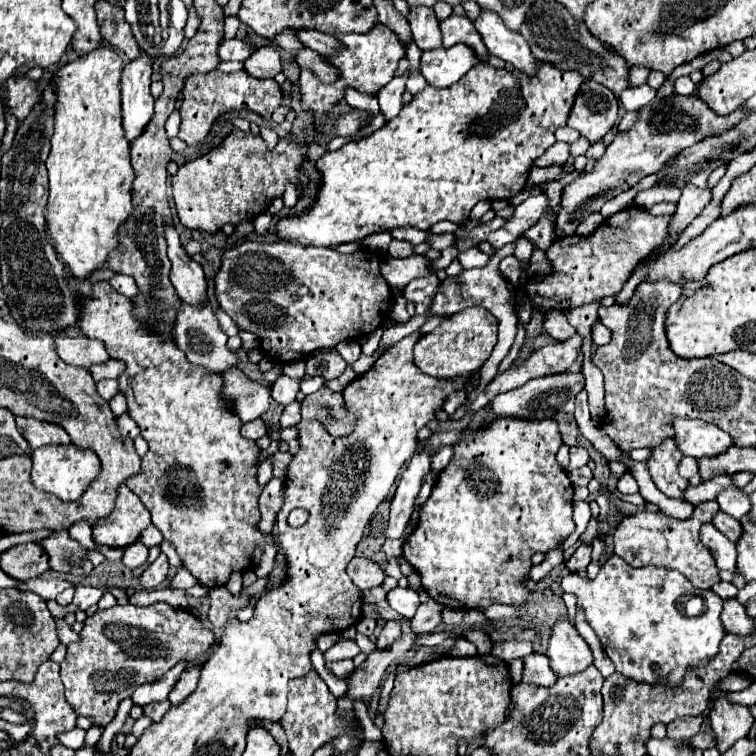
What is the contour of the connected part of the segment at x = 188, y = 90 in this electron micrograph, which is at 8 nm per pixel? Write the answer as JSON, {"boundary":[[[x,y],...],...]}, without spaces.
{"boundary":[[[211,70],[207,74],[193,74],[193,78],[187,78],[183,88],[183,102],[179,110],[181,128],[177,136],[187,144],[197,144],[207,136],[215,118],[233,108],[253,110],[265,120],[271,120],[271,114],[281,106],[281,98],[281,86],[275,80],[257,80],[249,76],[245,70],[233,74],[223,74],[219,70]]]}

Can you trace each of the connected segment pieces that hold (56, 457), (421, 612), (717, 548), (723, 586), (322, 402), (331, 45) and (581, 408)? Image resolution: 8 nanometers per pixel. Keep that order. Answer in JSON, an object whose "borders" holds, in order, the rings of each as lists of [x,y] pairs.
{"borders":[[[[75,444],[67,446],[43,446],[33,450],[33,484],[35,488],[43,492],[51,492],[61,500],[79,500],[83,496],[83,490],[97,478],[99,474],[99,458],[93,454],[93,450],[77,448]]],[[[429,598],[425,604],[421,604],[417,608],[417,614],[411,618],[411,626],[413,626],[413,634],[431,634],[435,632],[435,628],[441,624],[441,610],[443,606],[439,602],[433,602],[433,598]]],[[[703,524],[701,526],[701,542],[711,550],[715,564],[719,570],[729,570],[735,572],[735,544],[725,538],[723,534],[719,534],[719,530],[715,530],[715,526],[711,524]]],[[[720,581],[712,587],[712,591],[719,595],[722,599],[736,597],[738,589],[729,582]]],[[[321,388],[317,392],[313,392],[311,396],[305,396],[305,400],[301,402],[301,416],[303,420],[319,420],[327,432],[331,432],[333,436],[347,436],[353,430],[353,422],[355,418],[349,414],[345,416],[337,416],[337,412],[341,410],[341,414],[345,412],[345,398],[341,392],[333,392],[329,388]]],[[[297,30],[295,36],[303,46],[307,46],[319,54],[333,54],[339,48],[331,36],[319,32],[319,30]]],[[[579,392],[575,398],[575,420],[579,424],[581,434],[609,460],[609,458],[619,458],[619,448],[611,442],[611,438],[607,438],[607,434],[603,434],[601,426],[597,422],[591,420],[589,416],[589,408],[587,408],[587,392]]]]}

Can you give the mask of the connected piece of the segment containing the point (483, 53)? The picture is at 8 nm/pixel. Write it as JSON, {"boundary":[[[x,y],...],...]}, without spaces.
{"boundary":[[[451,14],[449,18],[439,22],[439,28],[443,34],[443,48],[451,48],[453,44],[463,42],[471,46],[481,56],[481,60],[487,58],[487,48],[483,46],[483,40],[479,38],[477,30],[473,28],[473,22],[467,16]]]}

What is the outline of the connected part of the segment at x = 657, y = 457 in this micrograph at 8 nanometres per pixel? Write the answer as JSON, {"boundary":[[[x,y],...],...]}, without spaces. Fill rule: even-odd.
{"boundary":[[[671,438],[663,440],[659,446],[651,448],[651,456],[645,462],[653,484],[669,498],[681,498],[687,488],[687,480],[679,478],[677,466],[683,454],[679,454],[675,442]]]}

